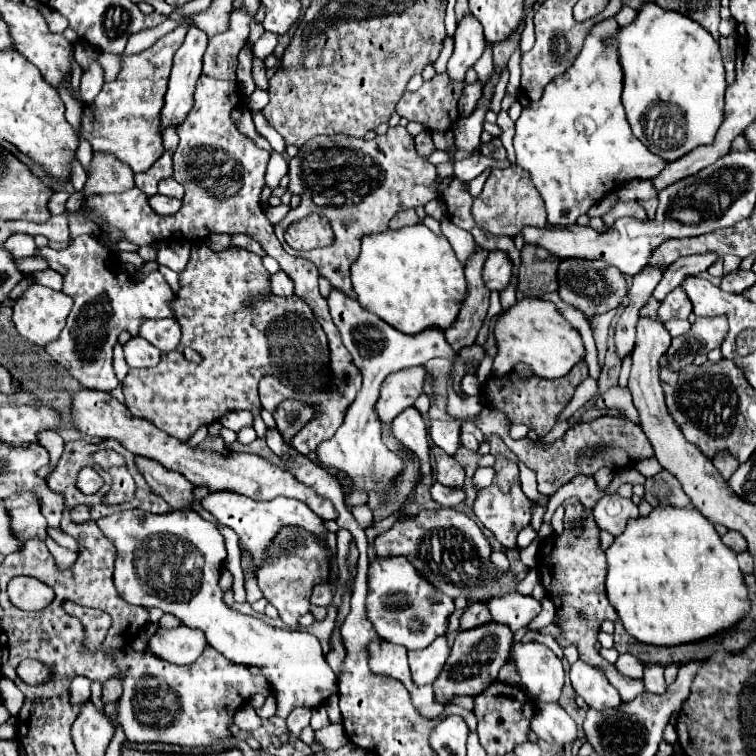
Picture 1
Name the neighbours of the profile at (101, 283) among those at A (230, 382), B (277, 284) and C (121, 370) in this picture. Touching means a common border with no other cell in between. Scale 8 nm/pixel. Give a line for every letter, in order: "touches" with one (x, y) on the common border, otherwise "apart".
A: touches (171, 305)
B: apart
C: touches (112, 364)

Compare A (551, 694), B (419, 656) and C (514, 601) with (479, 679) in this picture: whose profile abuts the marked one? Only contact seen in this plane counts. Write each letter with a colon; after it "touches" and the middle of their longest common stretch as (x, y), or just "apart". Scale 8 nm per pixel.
A: touches (512, 651)
B: touches (442, 666)
C: touches (505, 624)

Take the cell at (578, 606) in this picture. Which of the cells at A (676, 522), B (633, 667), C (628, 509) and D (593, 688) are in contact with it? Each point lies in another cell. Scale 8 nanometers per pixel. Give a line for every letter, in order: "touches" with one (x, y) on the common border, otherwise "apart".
A: touches (605, 587)
B: touches (626, 675)
C: touches (595, 520)
D: touches (605, 676)

